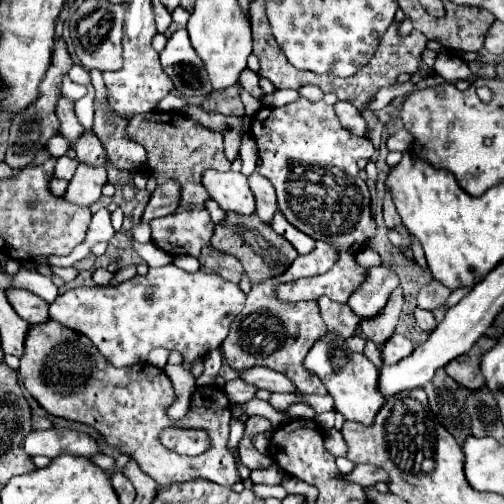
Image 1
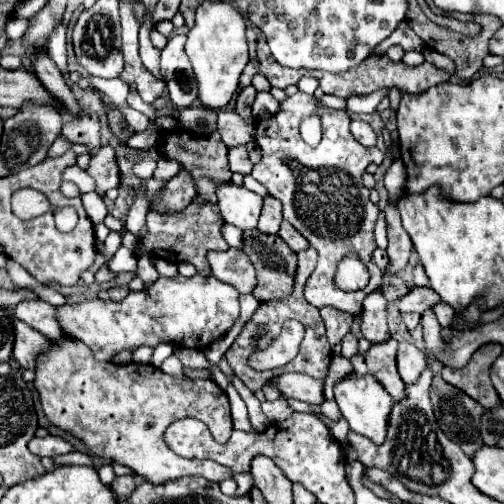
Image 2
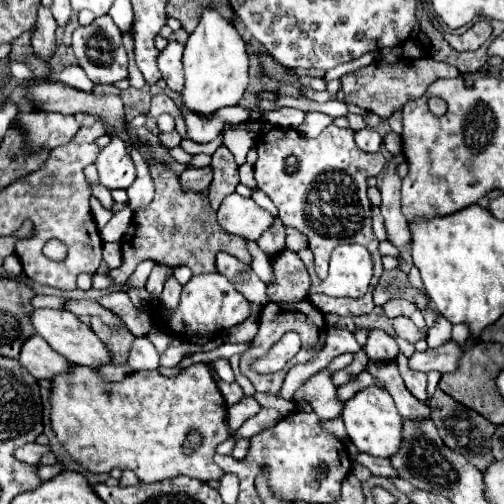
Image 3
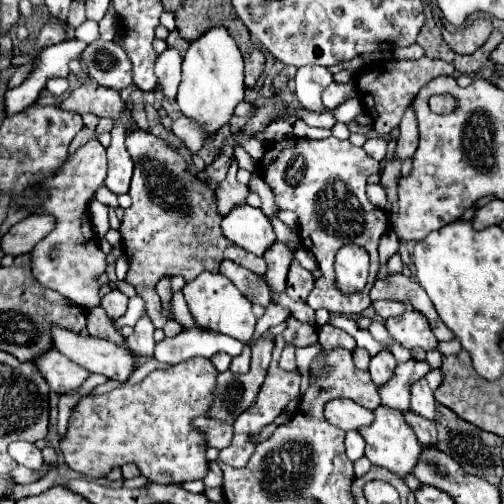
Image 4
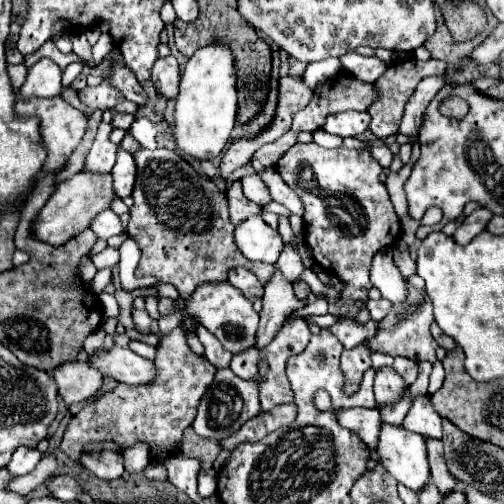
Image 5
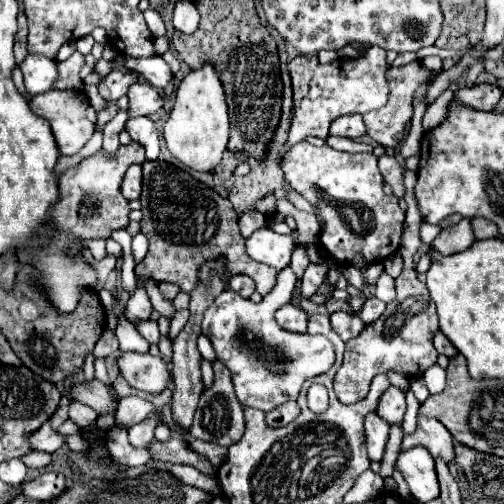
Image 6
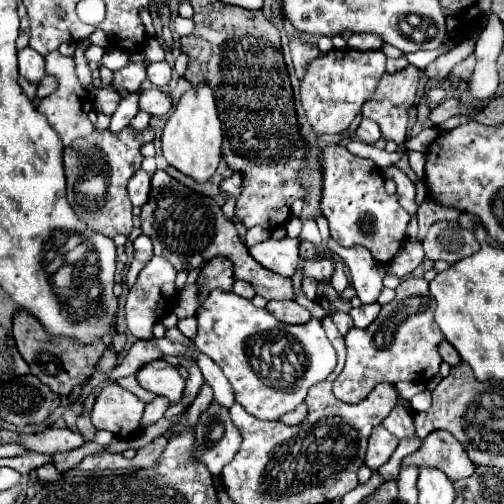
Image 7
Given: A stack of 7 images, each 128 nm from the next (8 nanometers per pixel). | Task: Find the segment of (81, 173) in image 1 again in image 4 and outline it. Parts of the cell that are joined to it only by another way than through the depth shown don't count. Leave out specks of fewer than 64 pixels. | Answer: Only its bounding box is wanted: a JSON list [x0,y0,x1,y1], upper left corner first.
[104,116,134,194]

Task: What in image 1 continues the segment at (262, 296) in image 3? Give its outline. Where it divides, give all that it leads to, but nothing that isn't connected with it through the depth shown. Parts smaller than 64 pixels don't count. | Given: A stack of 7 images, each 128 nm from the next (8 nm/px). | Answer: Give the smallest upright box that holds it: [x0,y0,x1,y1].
[200,246,242,282]

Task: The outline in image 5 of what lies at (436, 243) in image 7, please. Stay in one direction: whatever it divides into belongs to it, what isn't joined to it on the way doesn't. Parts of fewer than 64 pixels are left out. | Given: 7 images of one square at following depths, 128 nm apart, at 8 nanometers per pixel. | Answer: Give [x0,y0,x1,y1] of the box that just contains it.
[454,208,494,244]

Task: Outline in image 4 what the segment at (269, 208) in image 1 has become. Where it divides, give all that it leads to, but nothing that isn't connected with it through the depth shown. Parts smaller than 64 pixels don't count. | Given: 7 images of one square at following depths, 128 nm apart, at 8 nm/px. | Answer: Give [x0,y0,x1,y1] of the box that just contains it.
[264,240,294,292]

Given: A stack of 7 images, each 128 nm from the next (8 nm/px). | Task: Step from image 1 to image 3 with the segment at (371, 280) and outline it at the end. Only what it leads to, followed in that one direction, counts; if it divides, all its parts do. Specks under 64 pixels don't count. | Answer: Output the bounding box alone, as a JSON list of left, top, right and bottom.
[364,154,410,362]

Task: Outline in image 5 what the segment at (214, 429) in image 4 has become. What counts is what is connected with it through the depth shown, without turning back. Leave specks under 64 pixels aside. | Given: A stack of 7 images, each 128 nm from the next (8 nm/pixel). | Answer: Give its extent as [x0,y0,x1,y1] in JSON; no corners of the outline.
[182,426,222,468]

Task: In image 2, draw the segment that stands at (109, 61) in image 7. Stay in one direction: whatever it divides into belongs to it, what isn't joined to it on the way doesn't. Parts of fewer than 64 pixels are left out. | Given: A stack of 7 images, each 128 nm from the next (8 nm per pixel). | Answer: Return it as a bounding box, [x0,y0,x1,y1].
[160,34,198,108]

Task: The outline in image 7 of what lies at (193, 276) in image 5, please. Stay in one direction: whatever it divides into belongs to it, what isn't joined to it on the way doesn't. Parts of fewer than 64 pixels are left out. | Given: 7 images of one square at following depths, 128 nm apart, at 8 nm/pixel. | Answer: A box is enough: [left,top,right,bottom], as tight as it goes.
[140,170,294,300]

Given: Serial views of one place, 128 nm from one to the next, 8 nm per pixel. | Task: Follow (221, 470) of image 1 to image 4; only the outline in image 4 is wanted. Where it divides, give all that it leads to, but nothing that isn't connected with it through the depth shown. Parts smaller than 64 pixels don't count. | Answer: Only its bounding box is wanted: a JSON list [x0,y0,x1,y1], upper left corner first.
[60,358,218,484]

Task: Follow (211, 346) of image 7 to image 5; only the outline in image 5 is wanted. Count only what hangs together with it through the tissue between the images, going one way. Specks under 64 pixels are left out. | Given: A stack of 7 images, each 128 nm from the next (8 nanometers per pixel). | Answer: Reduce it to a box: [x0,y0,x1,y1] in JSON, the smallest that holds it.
[184,244,304,354]

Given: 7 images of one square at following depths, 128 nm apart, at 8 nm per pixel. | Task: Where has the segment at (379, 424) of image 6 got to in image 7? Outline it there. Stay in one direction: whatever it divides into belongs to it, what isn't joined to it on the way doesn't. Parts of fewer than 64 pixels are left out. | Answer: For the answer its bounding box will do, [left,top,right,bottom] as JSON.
[364,426,398,472]

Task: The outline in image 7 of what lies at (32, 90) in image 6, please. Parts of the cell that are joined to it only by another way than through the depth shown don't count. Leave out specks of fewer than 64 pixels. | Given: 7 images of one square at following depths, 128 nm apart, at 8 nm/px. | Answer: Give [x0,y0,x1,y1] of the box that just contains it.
[18,48,46,84]

